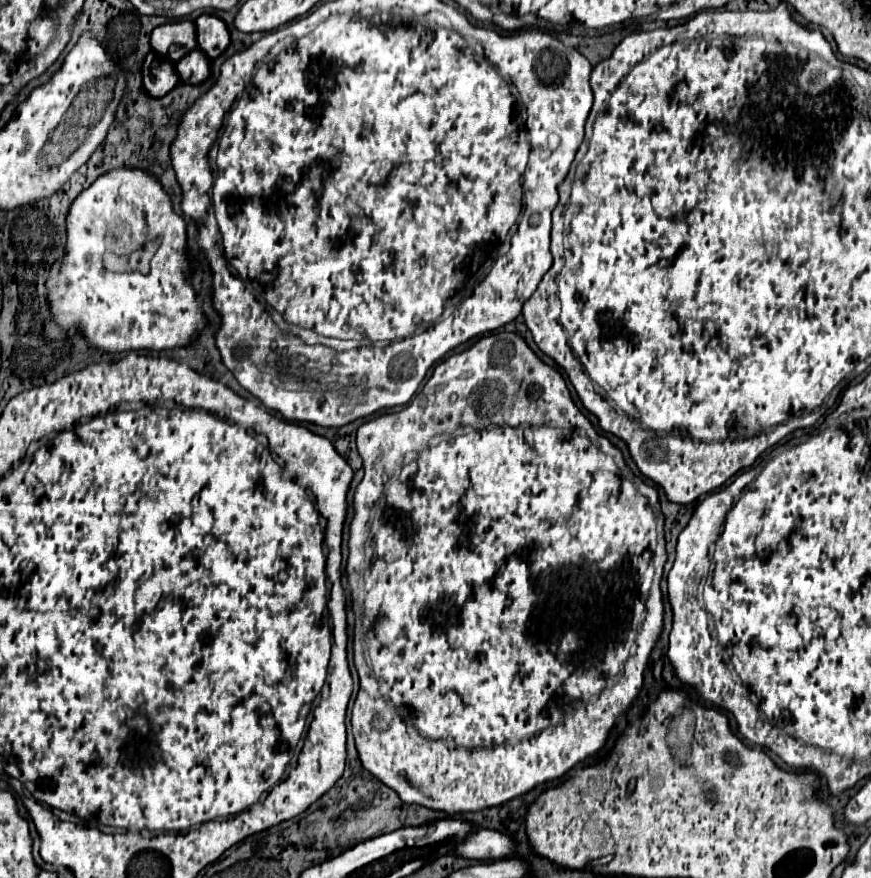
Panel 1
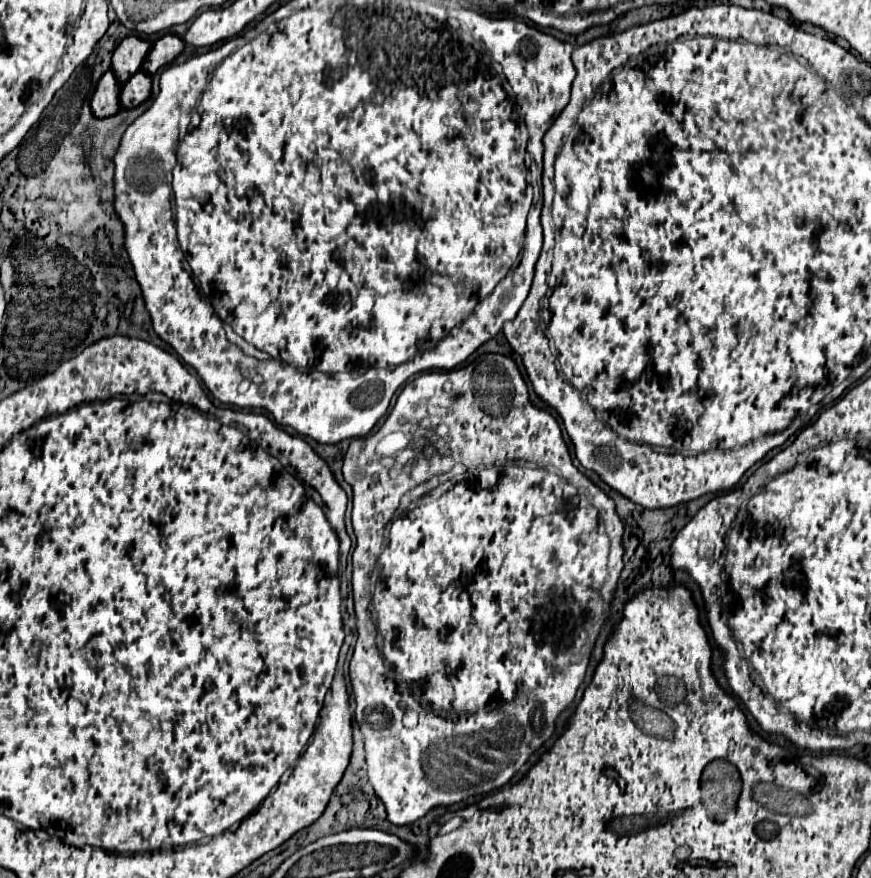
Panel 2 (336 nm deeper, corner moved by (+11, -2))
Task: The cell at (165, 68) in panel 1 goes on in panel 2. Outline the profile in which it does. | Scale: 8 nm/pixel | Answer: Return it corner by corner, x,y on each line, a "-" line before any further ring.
106,71
98,81
90,99
90,109
94,109
94,117
98,119
118,113
118,81
112,71

